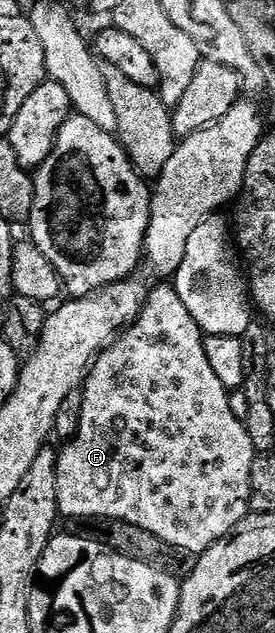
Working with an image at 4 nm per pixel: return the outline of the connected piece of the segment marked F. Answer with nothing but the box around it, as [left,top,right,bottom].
[56,286,258,553]

